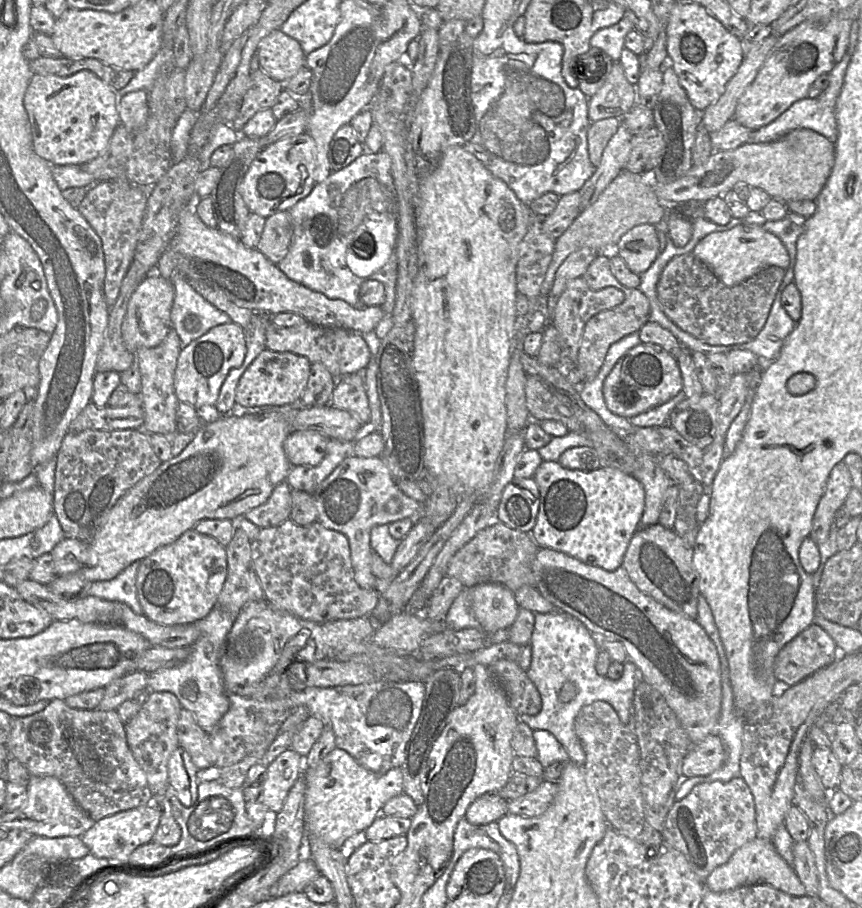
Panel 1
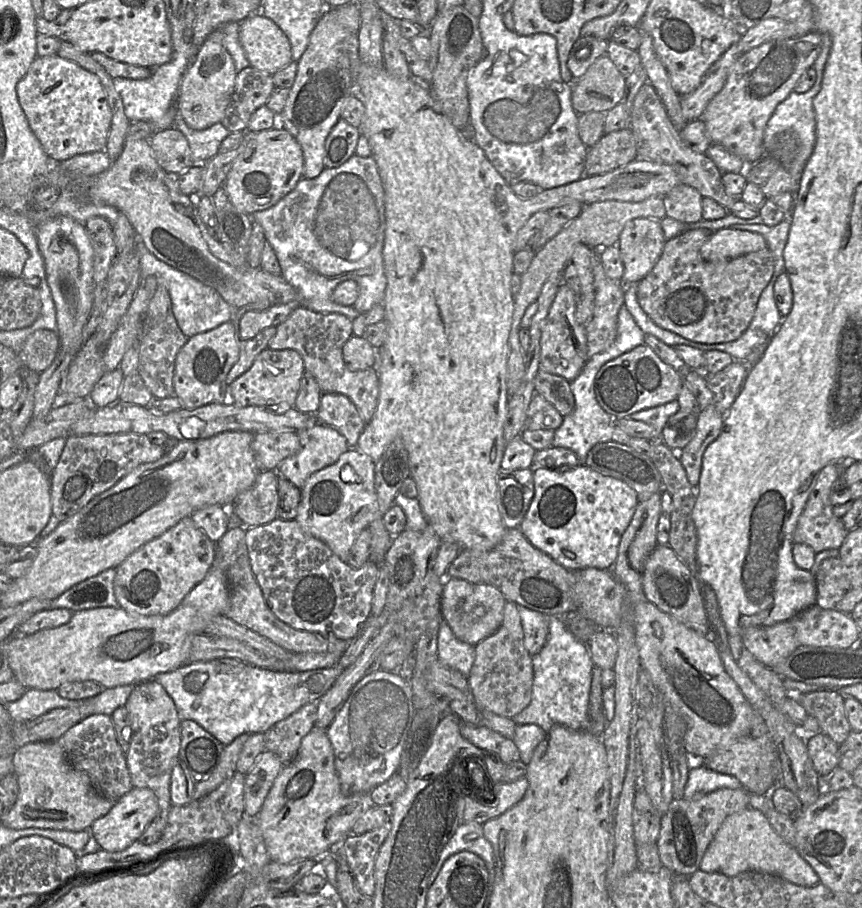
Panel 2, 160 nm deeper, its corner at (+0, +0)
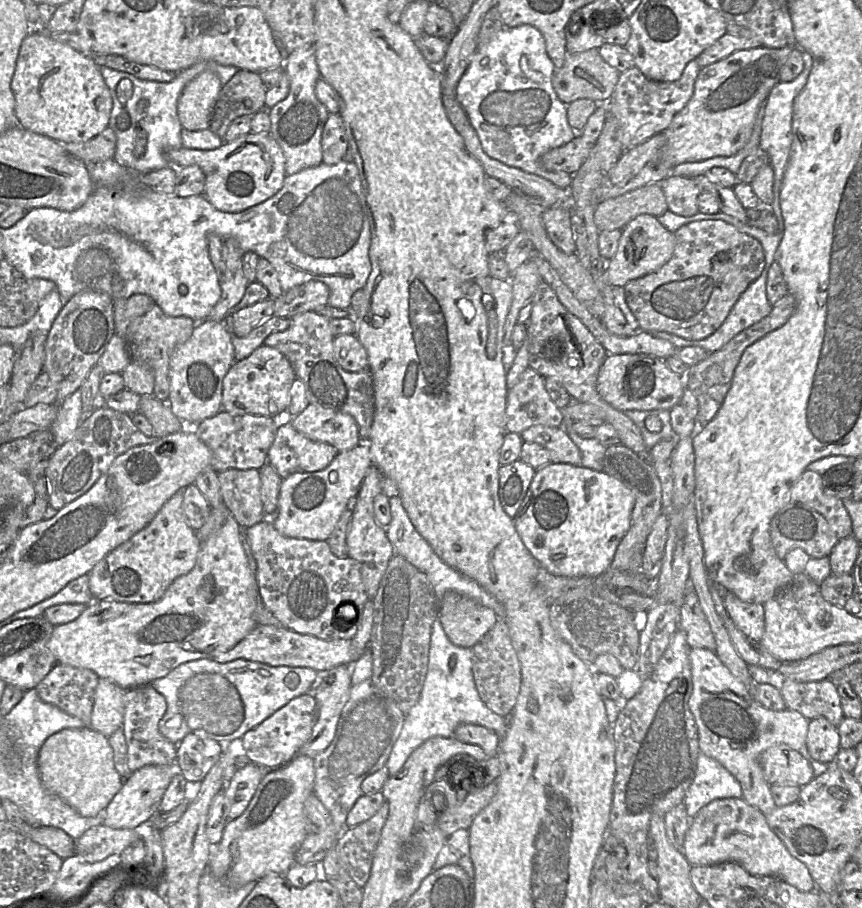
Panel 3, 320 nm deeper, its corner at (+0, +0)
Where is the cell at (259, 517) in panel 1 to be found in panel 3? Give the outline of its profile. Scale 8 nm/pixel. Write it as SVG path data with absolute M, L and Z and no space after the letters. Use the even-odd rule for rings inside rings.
M227 469L218 472L224 503L242 528L250 528L265 518L258 469Z

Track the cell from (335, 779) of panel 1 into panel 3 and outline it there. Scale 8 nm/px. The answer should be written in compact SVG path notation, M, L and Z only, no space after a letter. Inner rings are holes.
M298 754L285 766L265 770L244 813L224 828L219 844L210 843L208 870L223 884L238 889L268 875L285 875L309 835L305 801L314 794L314 759Z

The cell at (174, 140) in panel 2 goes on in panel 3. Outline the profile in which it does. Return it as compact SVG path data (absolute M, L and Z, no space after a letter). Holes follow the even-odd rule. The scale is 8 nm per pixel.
M249 133L214 150L172 149L167 158L173 167L199 166L206 176L204 196L223 212L241 212L266 201L282 188L286 178L284 153L269 133Z

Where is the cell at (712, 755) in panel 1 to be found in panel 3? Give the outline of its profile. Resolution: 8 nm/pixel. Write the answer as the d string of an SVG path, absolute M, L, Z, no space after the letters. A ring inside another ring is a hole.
M778 744L765 750L760 756L760 764L770 785L802 787L815 777L810 760L785 744Z

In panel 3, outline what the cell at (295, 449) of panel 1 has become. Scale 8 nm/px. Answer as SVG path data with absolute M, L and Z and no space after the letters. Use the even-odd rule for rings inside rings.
M223 410L215 416L196 424L196 435L207 445L212 454L211 466L217 471L227 469L260 469L268 463L268 451L277 432L278 422L268 416L232 415Z

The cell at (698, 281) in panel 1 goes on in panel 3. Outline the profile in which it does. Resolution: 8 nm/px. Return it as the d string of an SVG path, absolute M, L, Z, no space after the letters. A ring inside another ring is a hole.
M699 220L674 232L675 248L670 260L658 270L631 280L624 286L626 301L644 332L668 332L687 340L702 340L724 322L740 295L762 273L765 255L761 243L721 220Z

